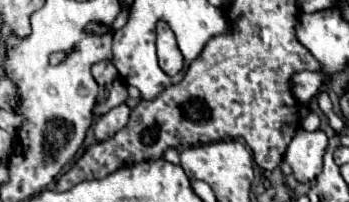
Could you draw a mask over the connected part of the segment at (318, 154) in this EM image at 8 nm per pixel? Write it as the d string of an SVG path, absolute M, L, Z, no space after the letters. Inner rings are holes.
M297 129L293 141L289 143L283 161L293 169L293 175L299 183L313 181L323 167L323 153L327 147L327 135L319 131Z

